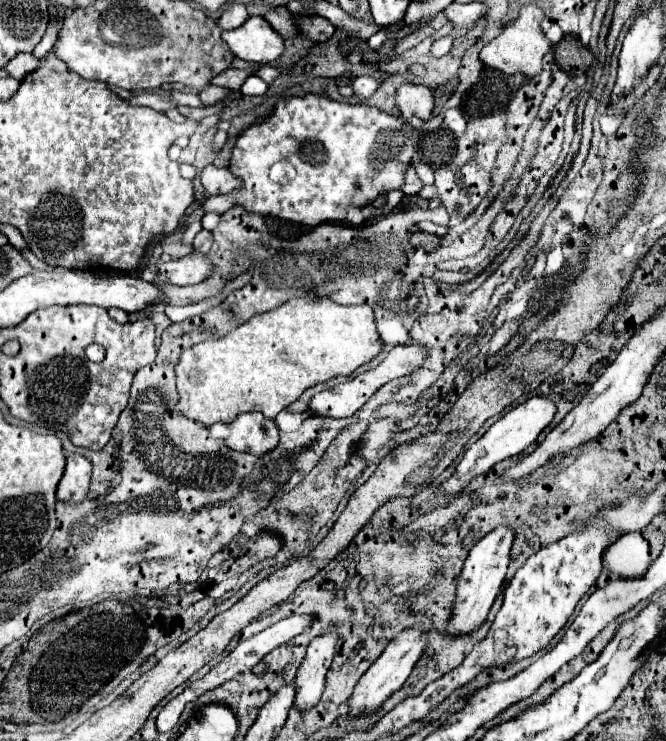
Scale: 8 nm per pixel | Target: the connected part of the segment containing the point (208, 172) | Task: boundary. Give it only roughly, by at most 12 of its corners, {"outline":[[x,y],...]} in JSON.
{"outline":[[206,166],[202,186],[208,194],[238,190],[240,178],[228,168]]}

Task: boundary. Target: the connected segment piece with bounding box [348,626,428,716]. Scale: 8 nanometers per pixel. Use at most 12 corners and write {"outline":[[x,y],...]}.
{"outline":[[422,626],[398,632],[360,678],[348,714],[374,712],[428,648]]}

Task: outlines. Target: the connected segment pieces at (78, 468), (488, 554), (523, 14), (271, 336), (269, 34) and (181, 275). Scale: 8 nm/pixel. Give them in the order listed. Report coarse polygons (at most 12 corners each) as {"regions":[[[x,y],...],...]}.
{"regions":[[[82,454],[66,456],[56,498],[82,502],[92,464]],[[500,524],[470,550],[450,634],[486,620],[504,584],[514,526]],[[536,4],[480,50],[484,66],[528,78],[552,42]],[[302,296],[176,364],[172,412],[276,418],[382,350],[370,306]],[[250,16],[222,40],[236,58],[272,62],[284,40],[262,16]],[[188,254],[160,264],[168,284],[186,286],[208,278],[204,254]]]}

